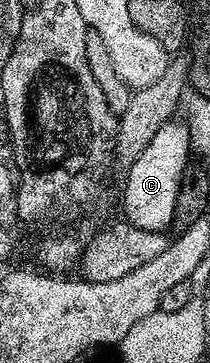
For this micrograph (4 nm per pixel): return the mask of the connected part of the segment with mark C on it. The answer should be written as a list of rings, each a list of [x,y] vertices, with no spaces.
[[[172,121],[153,133],[153,141],[149,141],[149,145],[145,145],[145,149],[141,149],[139,156],[126,168],[122,215],[126,222],[137,225],[137,229],[161,232],[166,232],[174,224],[177,189],[181,185],[183,171],[189,165],[187,154],[190,156],[192,151],[191,133],[186,122]]]

